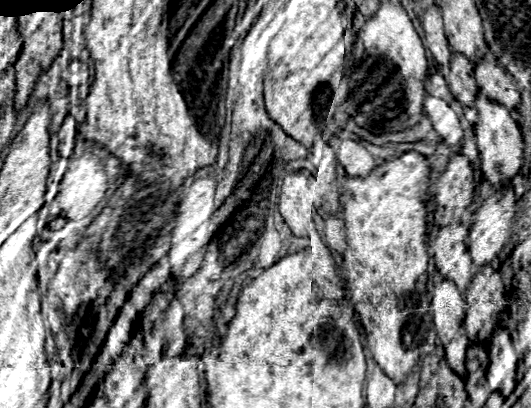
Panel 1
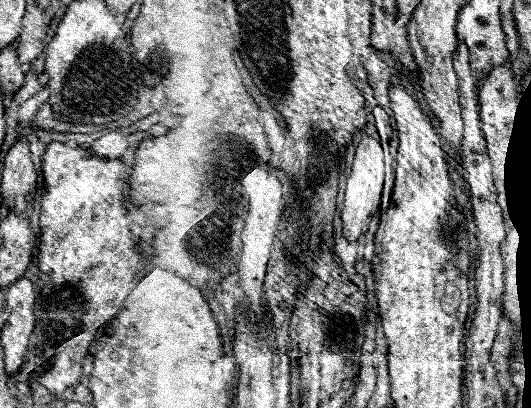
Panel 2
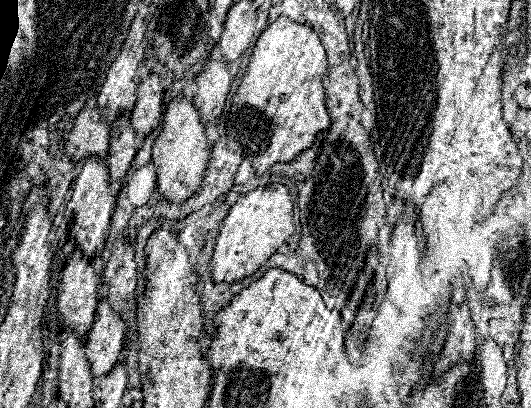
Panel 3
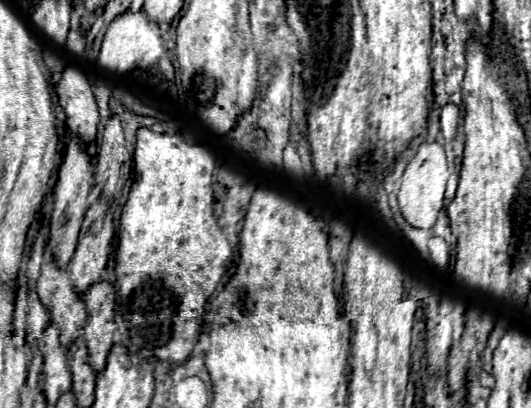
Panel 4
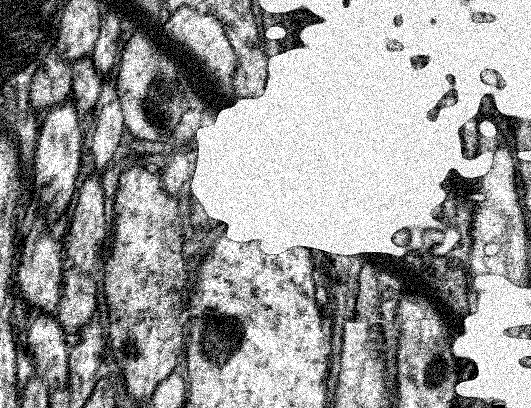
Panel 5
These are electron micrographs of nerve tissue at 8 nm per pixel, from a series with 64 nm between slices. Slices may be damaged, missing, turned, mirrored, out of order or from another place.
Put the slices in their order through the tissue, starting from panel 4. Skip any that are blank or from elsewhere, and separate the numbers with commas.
4, 2, 1, 5, 3

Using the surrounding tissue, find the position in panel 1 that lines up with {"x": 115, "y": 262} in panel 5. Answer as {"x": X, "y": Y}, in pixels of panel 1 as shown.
{"x": 422, "y": 241}

